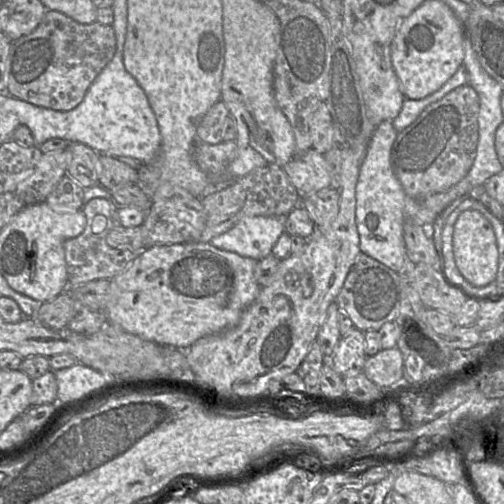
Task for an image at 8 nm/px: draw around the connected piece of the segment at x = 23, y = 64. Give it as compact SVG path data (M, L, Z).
M47 10L35 30L12 42L5 92L36 106L59 111L73 109L115 52L112 25L98 21L82 24L62 12Z

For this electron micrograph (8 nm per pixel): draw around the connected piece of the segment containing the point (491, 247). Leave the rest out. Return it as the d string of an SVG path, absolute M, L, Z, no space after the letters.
M476 210L462 211L453 227L452 248L454 261L463 278L475 287L494 281L498 270L499 253L490 222Z

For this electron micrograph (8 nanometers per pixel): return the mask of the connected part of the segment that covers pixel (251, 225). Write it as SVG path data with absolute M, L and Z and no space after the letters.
M246 217L229 231L211 239L221 250L259 261L272 253L281 235L285 233L285 217Z

